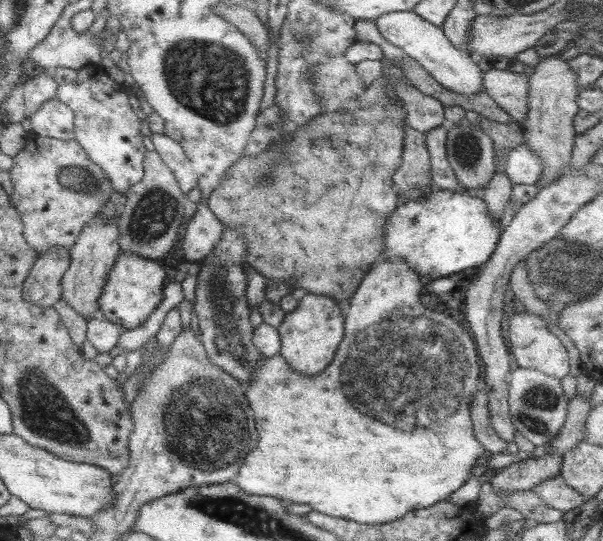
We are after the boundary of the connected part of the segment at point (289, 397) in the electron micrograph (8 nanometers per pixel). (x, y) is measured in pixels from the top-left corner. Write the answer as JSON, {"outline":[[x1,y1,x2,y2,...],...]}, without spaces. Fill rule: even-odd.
{"outline":[[380,259,364,275,345,305,344,338,333,360,322,372,304,376,292,369,282,355,274,354,263,357,257,364,248,386,246,382,240,382,244,388,250,388,245,394,256,412,256,428,262,430,258,432,258,450,248,454,233,480,242,492,274,496,292,504,308,504,312,511,354,520,354,523,384,525,420,508,448,500,465,485,485,451,474,436,470,418,471,397,475,395,479,381,483,380,483,362,465,314,456,310,451,314,455,320,446,316,450,312,439,294,429,294,431,300,426,301,425,297,422,302,424,290,420,277,405,260],[412,380,414,400,410,398],[340,386,354,408,344,398],[400,392,406,392,406,396,394,400],[390,402,394,409,404,404,406,408,402,408,402,412,390,410]]}

